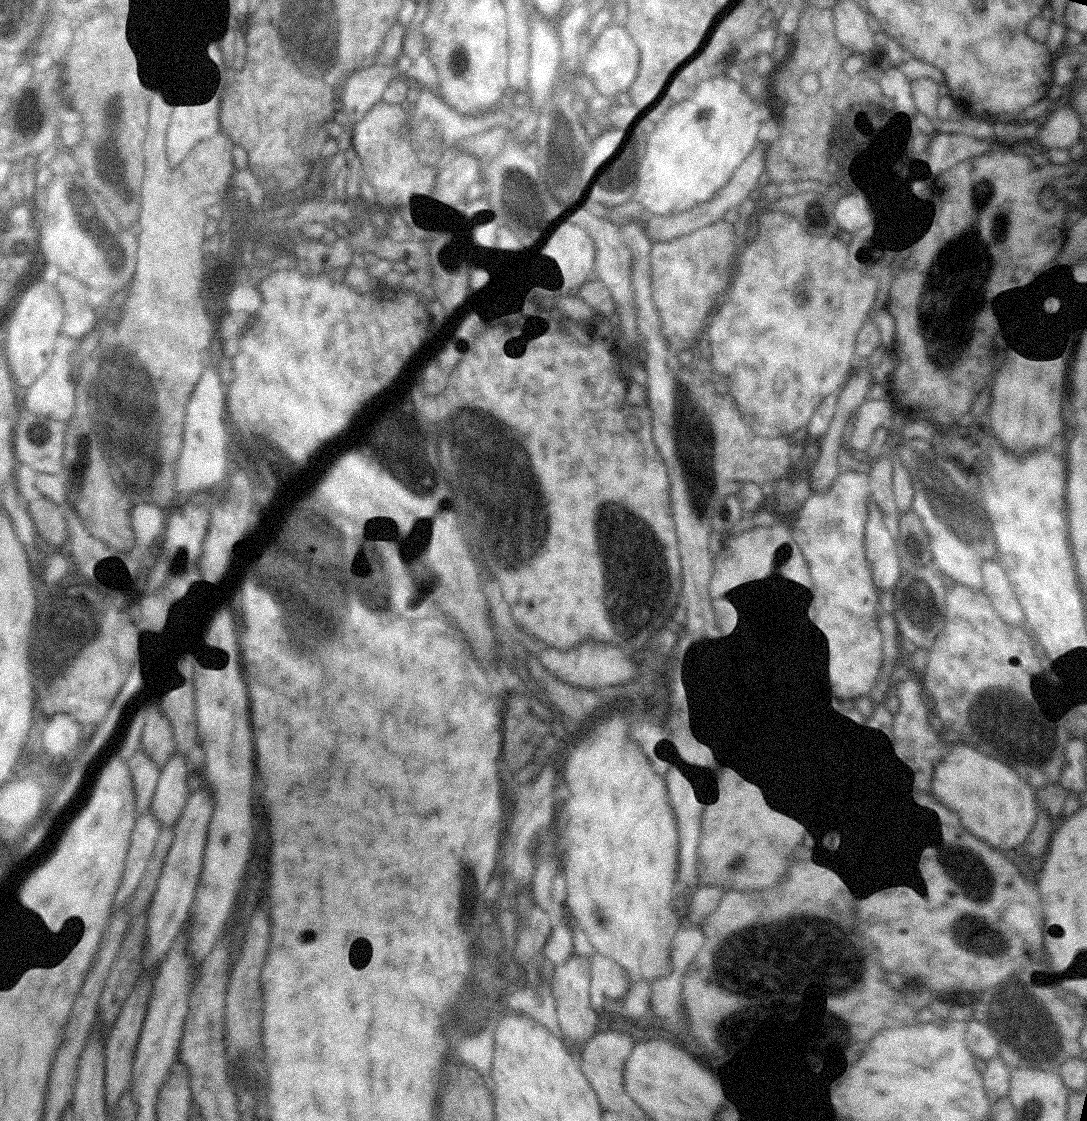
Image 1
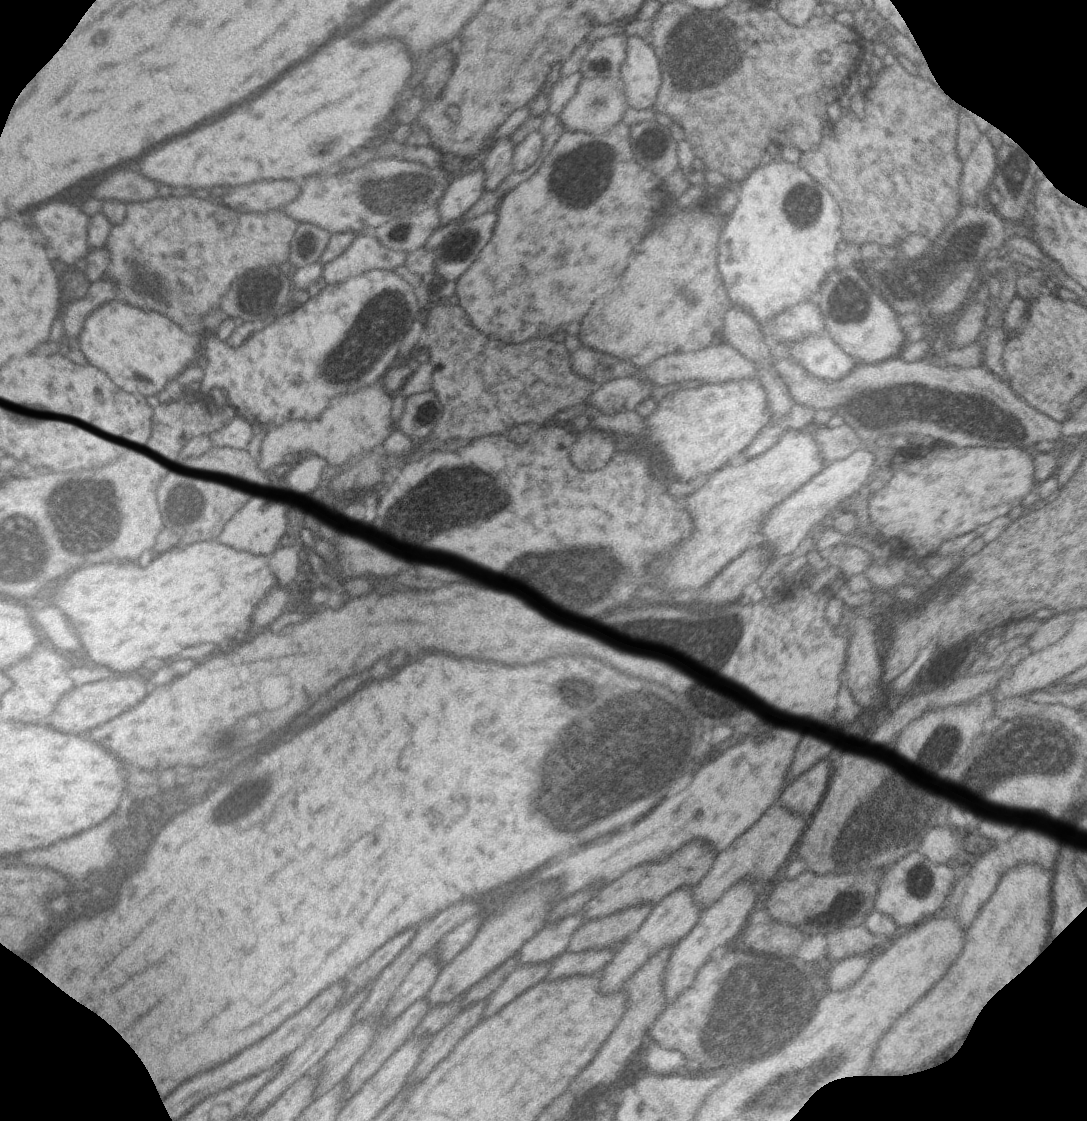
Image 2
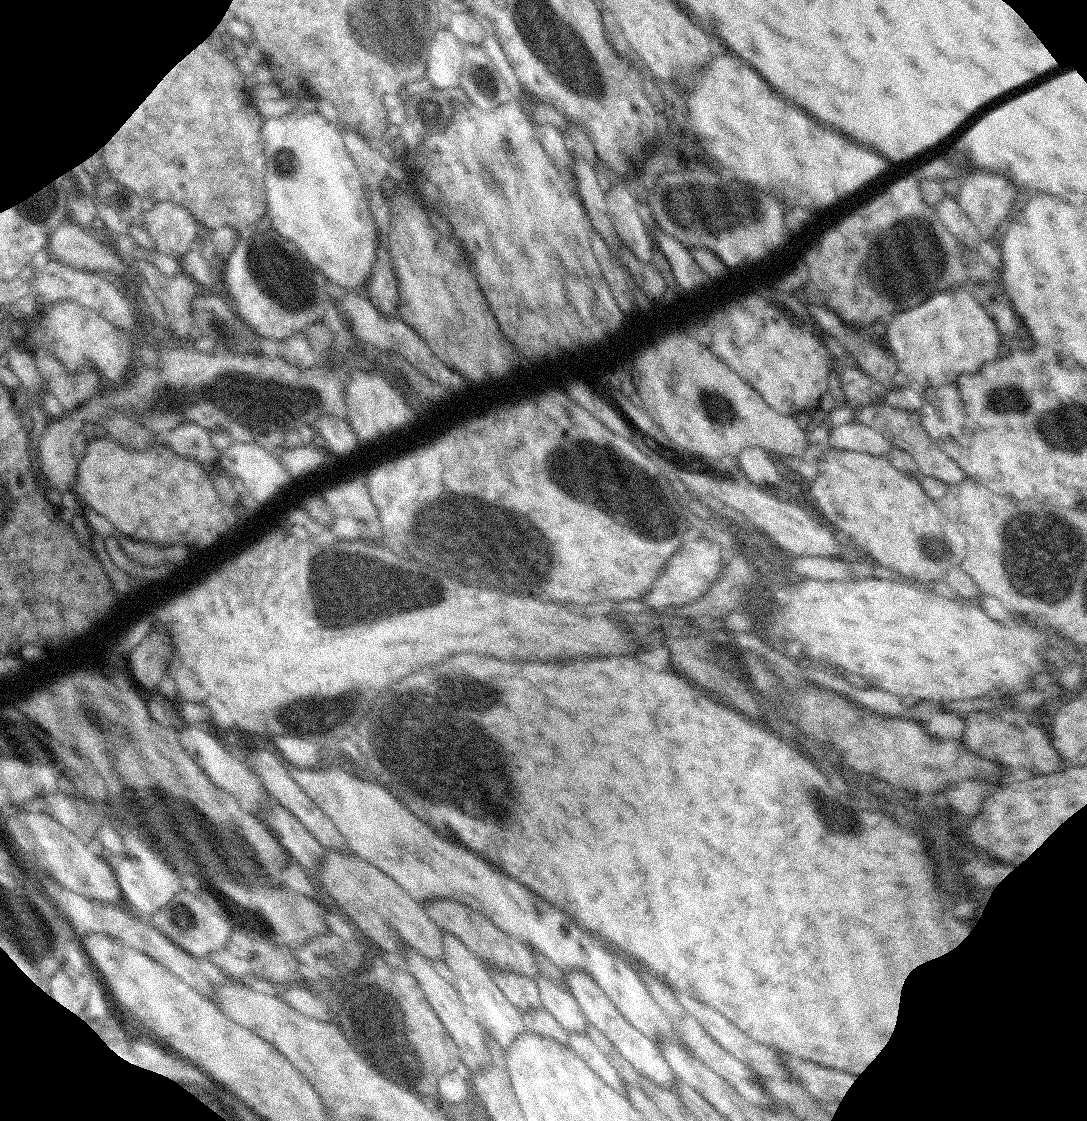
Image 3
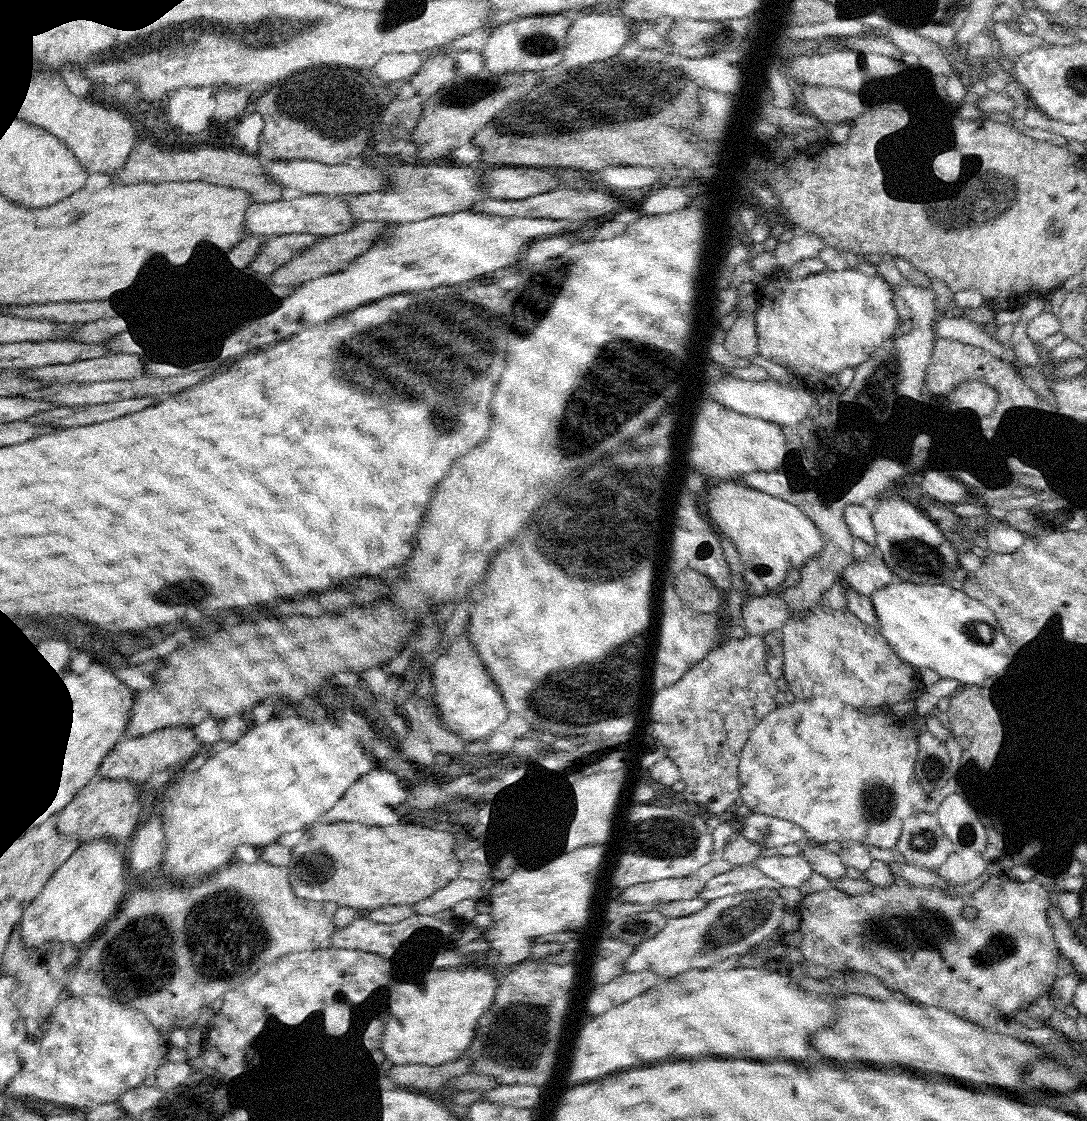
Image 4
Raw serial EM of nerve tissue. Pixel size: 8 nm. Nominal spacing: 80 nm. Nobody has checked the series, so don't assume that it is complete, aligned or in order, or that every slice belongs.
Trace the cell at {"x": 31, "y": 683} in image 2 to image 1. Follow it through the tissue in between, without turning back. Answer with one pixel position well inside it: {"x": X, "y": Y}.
{"x": 603, "y": 1061}

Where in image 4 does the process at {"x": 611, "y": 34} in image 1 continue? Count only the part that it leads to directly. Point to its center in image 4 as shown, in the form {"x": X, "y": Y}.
{"x": 1003, "y": 540}

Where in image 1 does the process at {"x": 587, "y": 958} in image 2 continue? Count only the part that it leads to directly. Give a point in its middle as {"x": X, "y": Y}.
{"x": 144, "y": 772}

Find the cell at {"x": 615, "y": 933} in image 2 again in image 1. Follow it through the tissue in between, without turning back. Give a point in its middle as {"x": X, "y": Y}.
{"x": 156, "y": 740}

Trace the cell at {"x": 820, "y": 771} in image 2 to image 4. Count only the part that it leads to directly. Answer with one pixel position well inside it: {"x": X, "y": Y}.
{"x": 514, "y": 184}

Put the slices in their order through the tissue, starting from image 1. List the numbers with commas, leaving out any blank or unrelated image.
1, 3, 4, 2

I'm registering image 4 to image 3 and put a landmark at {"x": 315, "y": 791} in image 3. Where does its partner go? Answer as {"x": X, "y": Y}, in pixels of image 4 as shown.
{"x": 503, "y": 228}

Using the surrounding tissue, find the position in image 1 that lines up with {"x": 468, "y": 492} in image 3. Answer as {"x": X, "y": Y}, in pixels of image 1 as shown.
{"x": 530, "y": 450}

